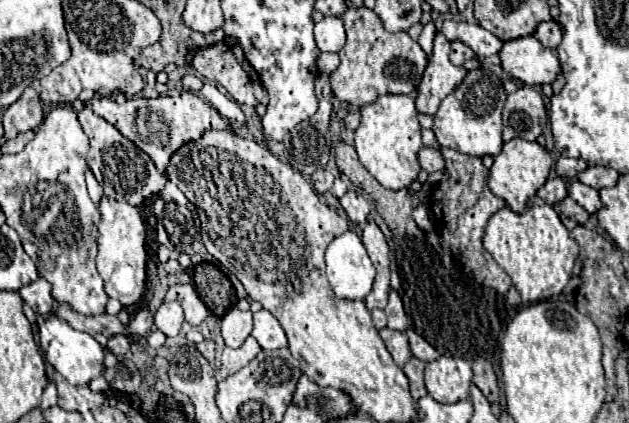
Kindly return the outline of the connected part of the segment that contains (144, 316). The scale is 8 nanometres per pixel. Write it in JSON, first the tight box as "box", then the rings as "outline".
{"box":[124,308,154,336],"outline":[[[147,308],[141,309],[131,320],[127,330],[124,333],[124,336],[128,336],[129,334],[148,336],[153,324],[154,316],[150,313]]]}

